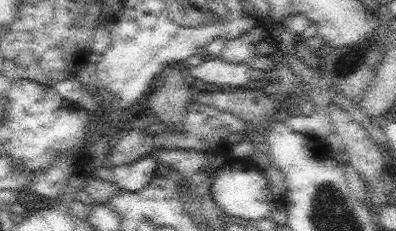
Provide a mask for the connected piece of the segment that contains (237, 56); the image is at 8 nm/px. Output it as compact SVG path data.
M260 24L253 30L240 35L239 38L225 42L225 48L220 58L229 64L244 64L258 70L260 73L275 69L275 66L268 59L261 58L255 49L261 41L266 39L266 30Z

